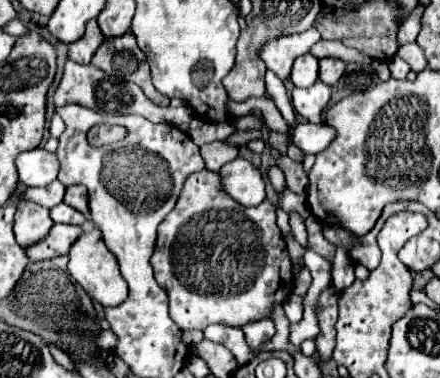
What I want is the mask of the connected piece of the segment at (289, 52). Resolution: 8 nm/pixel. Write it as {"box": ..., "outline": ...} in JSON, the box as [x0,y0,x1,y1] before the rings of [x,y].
{"box":[259,28,321,80],"outline":[[[309,28],[307,32],[301,32],[301,34],[293,34],[293,36],[269,38],[261,46],[259,58],[267,64],[269,70],[273,70],[275,74],[279,74],[279,78],[285,80],[291,74],[293,60],[297,56],[305,54],[319,40],[321,40],[321,34],[313,28]]]}

